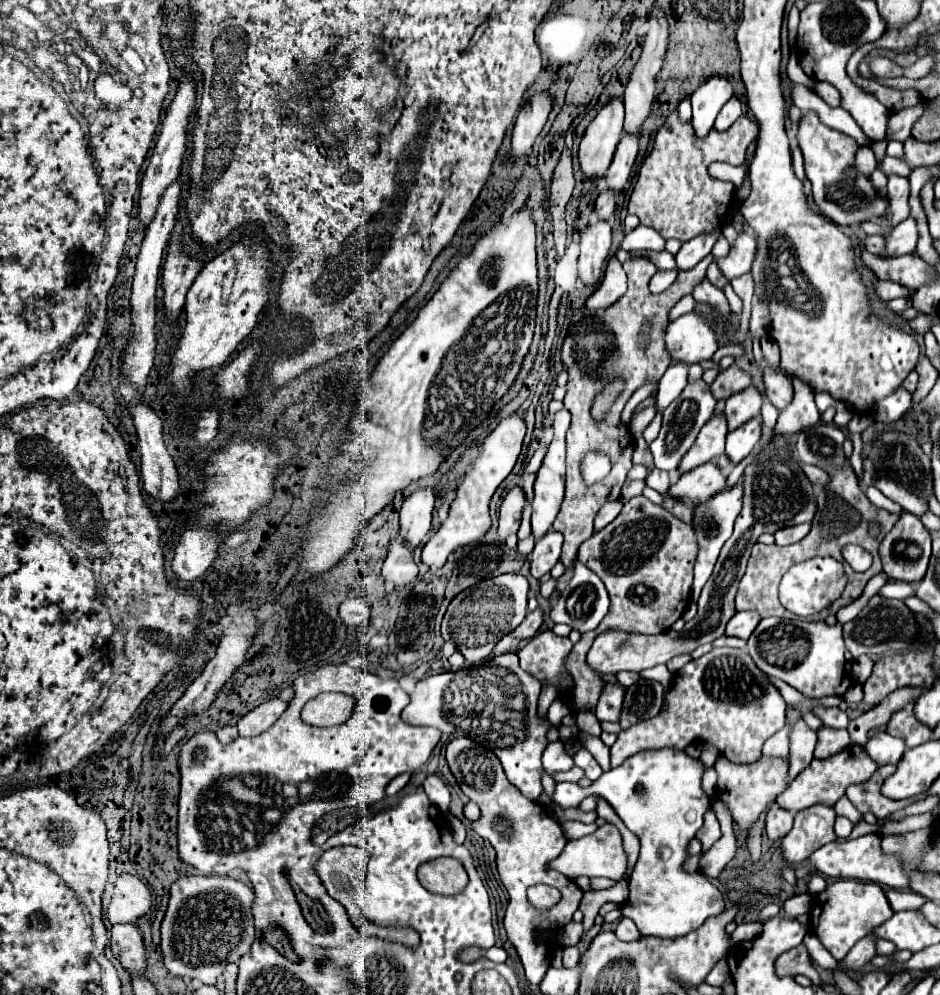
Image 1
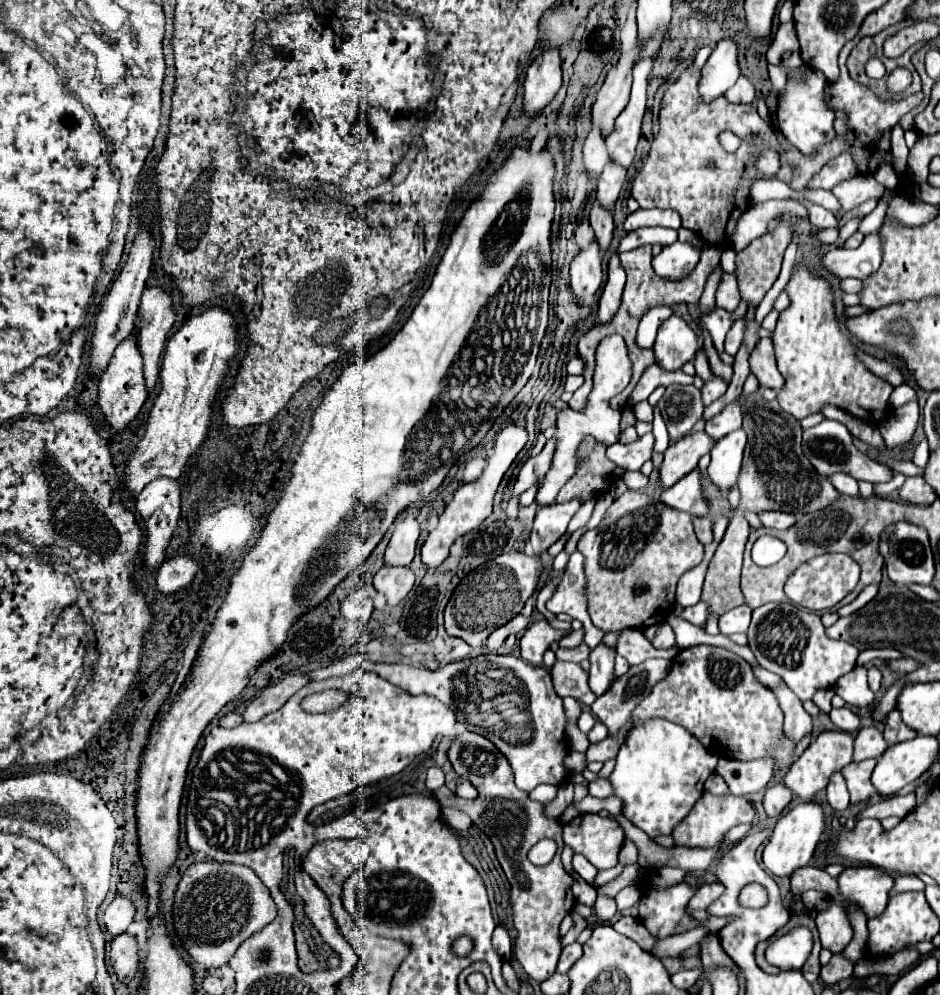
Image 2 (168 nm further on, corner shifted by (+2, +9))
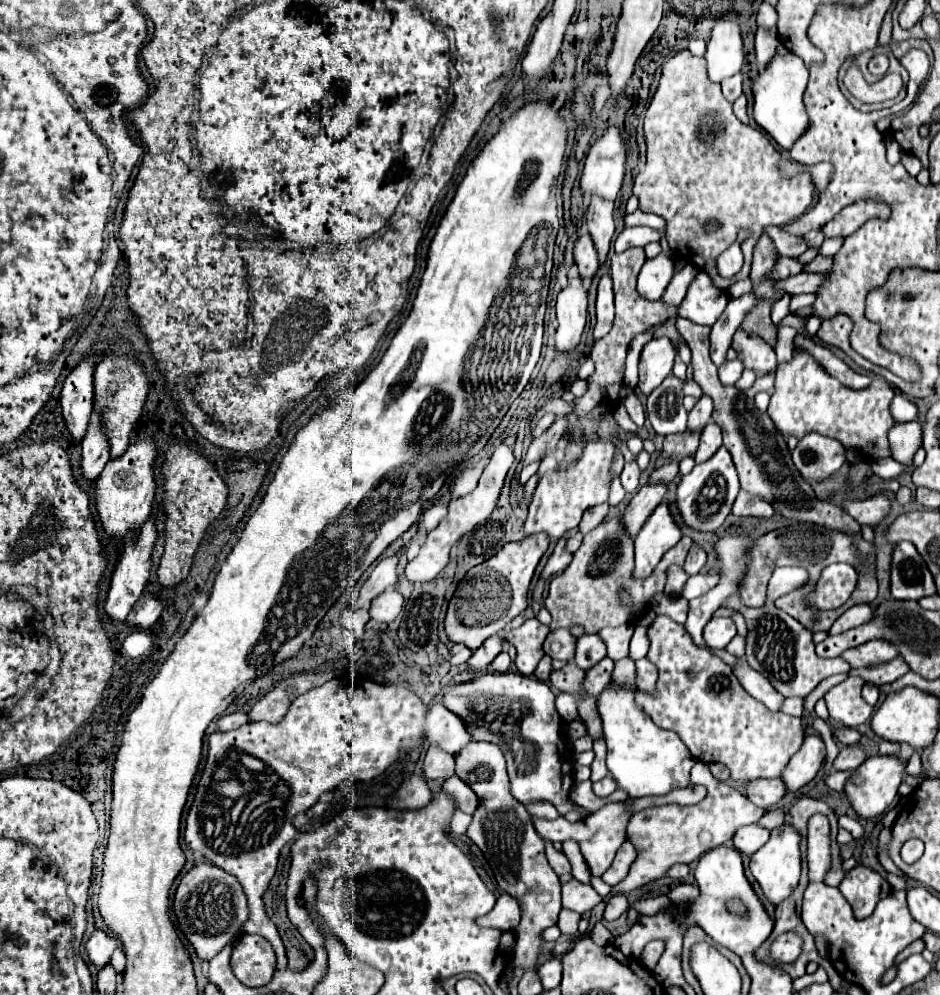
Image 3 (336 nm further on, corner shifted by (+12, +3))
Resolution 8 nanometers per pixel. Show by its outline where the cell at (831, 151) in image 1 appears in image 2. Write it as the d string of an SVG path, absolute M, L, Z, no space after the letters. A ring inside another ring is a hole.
M808 69L804 83L788 81L786 91L778 101L780 131L790 141L790 145L798 147L806 157L814 157L822 143L834 139L834 127L832 127L834 111L824 101L824 87L826 87L826 77L822 77L822 73L818 73L816 69Z

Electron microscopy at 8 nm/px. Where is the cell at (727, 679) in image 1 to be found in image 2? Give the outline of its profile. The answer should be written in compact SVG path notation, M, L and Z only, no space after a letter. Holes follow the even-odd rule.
M694 645L682 649L672 659L672 667L666 679L654 685L650 697L646 697L646 701L642 701L632 711L628 723L616 735L608 735L604 741L592 743L588 747L586 765L592 761L604 763L608 759L616 759L620 745L626 741L626 735L638 723L656 717L682 725L716 755L738 761L772 755L776 759L776 769L788 769L792 765L794 743L786 739L782 731L784 715L774 693L754 677L750 663L724 647Z

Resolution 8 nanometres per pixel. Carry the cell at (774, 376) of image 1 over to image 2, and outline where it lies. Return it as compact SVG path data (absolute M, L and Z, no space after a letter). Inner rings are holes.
M760 339L756 343L756 349L750 355L750 371L758 377L760 387L770 387L774 391L780 391L784 385L784 377L776 369L776 359L774 359L774 347L772 341Z

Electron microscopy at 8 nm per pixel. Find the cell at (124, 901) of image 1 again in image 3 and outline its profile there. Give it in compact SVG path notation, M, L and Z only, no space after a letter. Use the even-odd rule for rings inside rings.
M98 929L92 933L92 937L86 943L88 959L96 969L102 969L110 963L114 949L116 949L116 939L104 931L98 931Z

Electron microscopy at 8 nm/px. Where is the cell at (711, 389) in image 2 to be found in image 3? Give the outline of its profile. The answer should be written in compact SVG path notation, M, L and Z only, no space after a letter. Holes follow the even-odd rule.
M704 395L688 413L688 431L702 431L712 421L712 399Z

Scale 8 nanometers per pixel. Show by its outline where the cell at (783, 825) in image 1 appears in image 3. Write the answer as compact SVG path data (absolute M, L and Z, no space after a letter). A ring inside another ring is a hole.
M782 777L776 779L752 779L746 783L746 795L748 799L758 805L764 807L766 811L770 807L774 807L786 793L786 785L782 781Z

